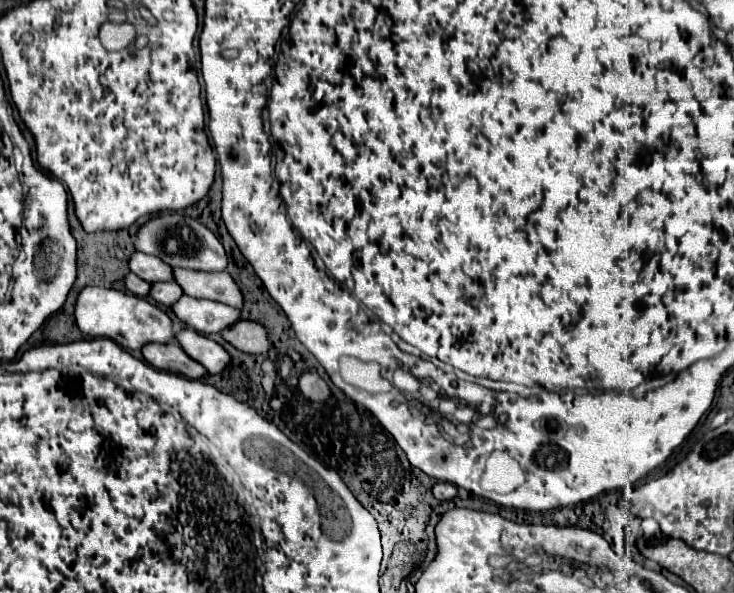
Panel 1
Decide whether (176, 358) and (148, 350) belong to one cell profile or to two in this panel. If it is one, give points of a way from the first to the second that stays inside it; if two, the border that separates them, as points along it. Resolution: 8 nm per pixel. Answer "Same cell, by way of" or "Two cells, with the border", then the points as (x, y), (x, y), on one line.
Same cell, by way of (162, 360)

